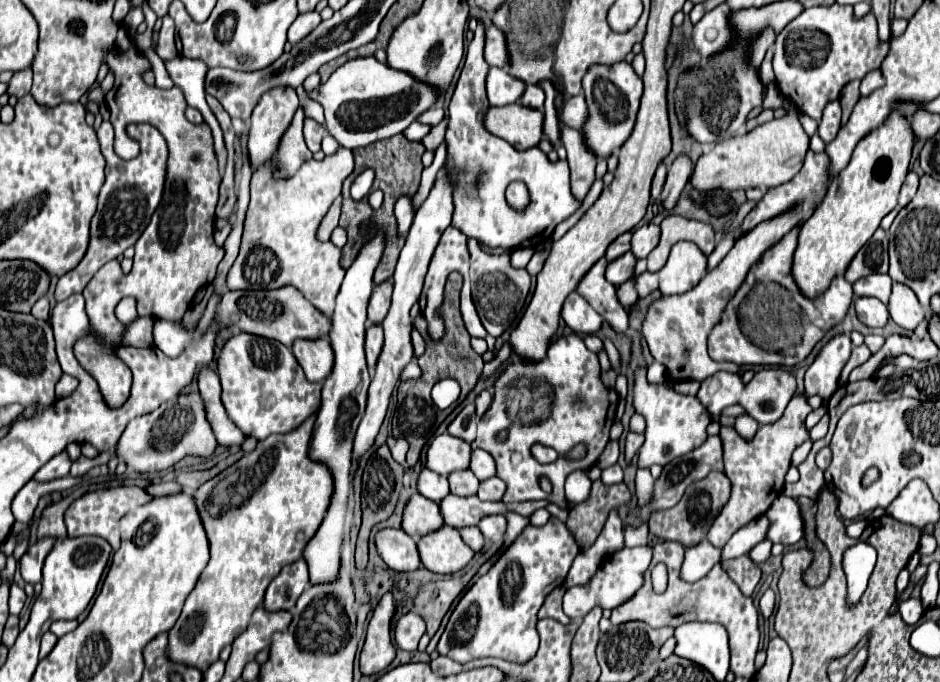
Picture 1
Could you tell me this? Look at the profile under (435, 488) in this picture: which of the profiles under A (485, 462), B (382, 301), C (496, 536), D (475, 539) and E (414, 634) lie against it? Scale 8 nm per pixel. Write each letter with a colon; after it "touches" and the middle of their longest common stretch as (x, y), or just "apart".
A: apart
B: apart
C: apart
D: apart
E: apart

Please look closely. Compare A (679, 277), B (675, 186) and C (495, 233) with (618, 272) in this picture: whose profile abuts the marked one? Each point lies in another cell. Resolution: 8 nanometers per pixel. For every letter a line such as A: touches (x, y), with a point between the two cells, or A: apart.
A: apart
B: apart
C: apart

